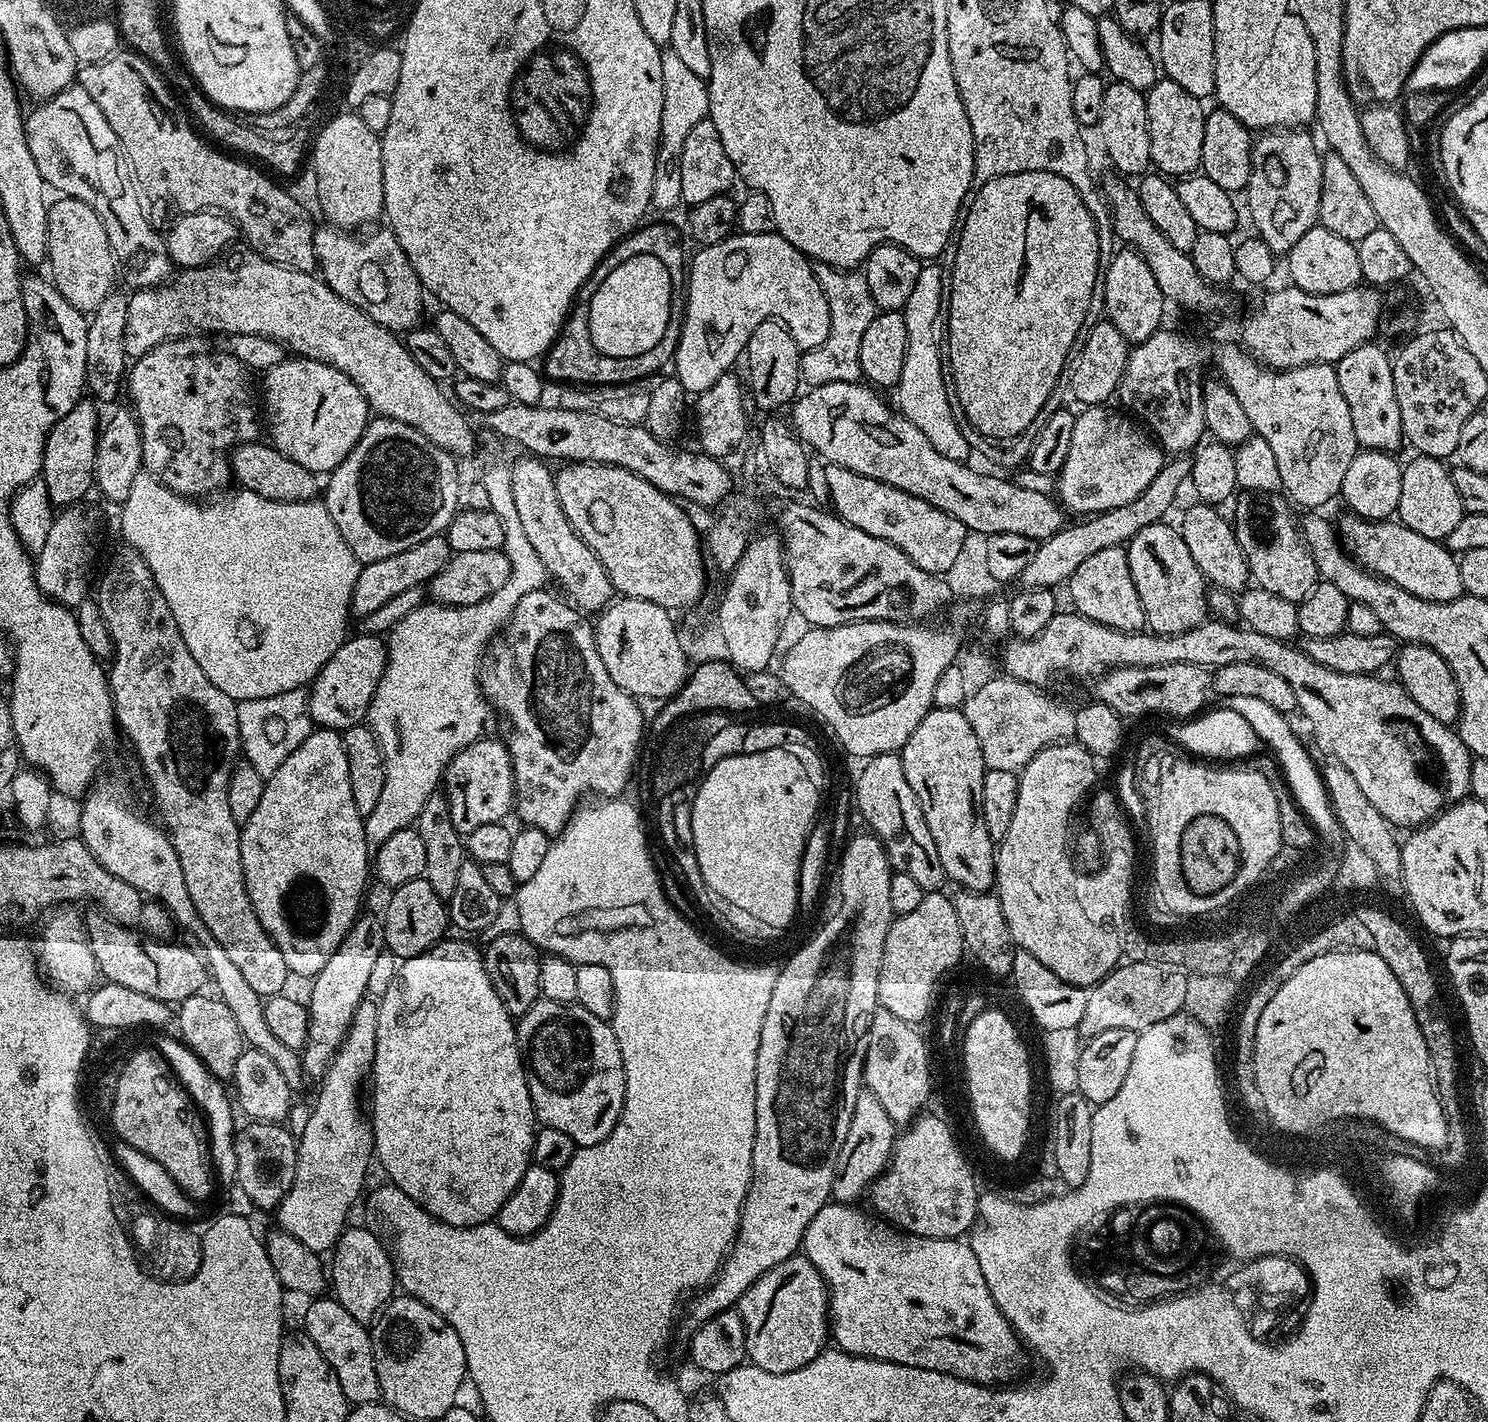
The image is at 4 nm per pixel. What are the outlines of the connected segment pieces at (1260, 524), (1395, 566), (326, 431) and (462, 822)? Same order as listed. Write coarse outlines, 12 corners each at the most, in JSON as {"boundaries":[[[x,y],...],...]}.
{"boundaries":[[[1244,494],[1238,546],[1255,587],[1299,606],[1321,583],[1280,494]],[[1344,514],[1356,563],[1433,604],[1465,595],[1459,559],[1395,519]],[[285,358],[263,378],[272,447],[333,472],[370,419],[342,370]],[[481,738],[442,777],[454,830],[507,821],[516,783],[503,739]]]}

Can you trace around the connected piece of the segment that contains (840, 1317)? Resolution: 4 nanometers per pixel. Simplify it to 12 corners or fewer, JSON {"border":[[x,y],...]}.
{"border":[[829,1202],[803,1255],[839,1351],[1015,1381],[971,1243]]}

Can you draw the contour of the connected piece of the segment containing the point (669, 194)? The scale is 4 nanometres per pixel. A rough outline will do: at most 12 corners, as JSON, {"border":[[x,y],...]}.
{"border":[[662,58],[662,130],[651,207],[682,204],[682,146],[708,119],[708,85]]}

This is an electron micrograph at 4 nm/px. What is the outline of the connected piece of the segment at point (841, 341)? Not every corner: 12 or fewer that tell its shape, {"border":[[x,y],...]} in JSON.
{"border":[[816,264],[830,334],[801,355],[808,386],[861,379],[858,350],[878,311],[860,270]]}

